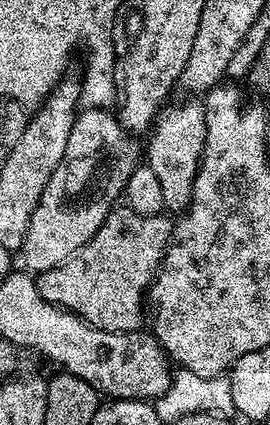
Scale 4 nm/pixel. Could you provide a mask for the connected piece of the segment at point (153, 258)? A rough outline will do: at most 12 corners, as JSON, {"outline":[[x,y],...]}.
{"outline":[[115,206],[40,298],[136,332],[171,244],[169,215]]}

